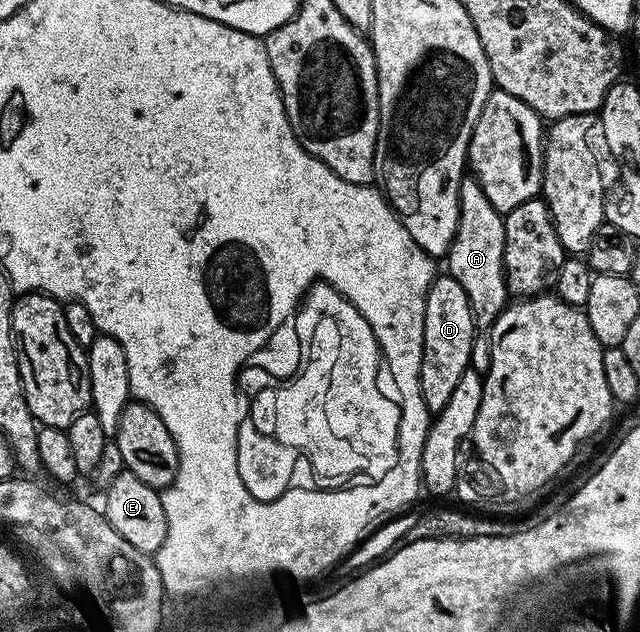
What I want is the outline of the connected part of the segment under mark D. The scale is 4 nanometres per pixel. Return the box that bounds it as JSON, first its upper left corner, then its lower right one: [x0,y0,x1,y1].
[419,275,477,414]

